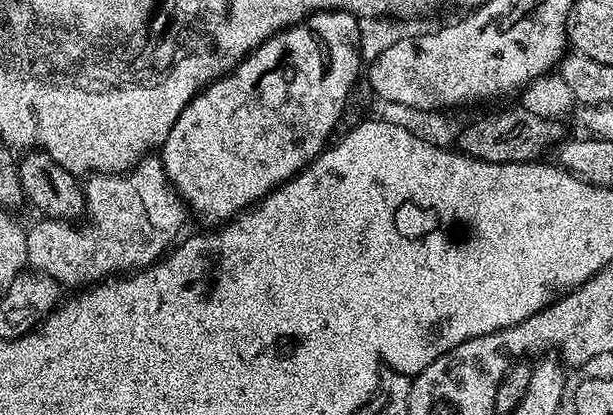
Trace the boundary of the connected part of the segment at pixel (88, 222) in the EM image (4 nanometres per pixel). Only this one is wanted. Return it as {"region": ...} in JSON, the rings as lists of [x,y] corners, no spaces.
{"region":[[[160,156],[142,157],[128,173],[93,175],[86,181],[89,182],[83,185],[85,211],[80,223],[37,219],[33,226],[28,226],[25,263],[32,272],[49,277],[58,286],[92,287],[110,275],[146,269],[166,256],[170,246],[182,236],[187,210],[173,192]]]}

